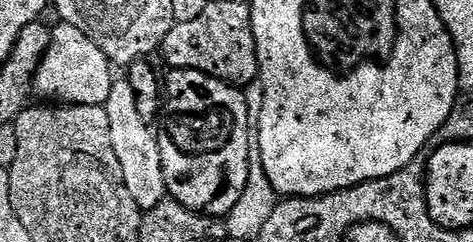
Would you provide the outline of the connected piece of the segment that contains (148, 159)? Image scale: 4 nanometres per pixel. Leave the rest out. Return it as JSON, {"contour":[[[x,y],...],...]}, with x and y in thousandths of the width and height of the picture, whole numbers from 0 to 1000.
{"contour":[[[241,322],[235,401],[226,401],[220,450],[235,500],[235,599],[243,599],[243,649],[252,649],[268,785],[300,876],[317,872],[353,814],[345,682],[326,545],[317,512],[307,508],[302,483],[294,483],[292,438],[285,434],[285,380],[271,322]]]}

